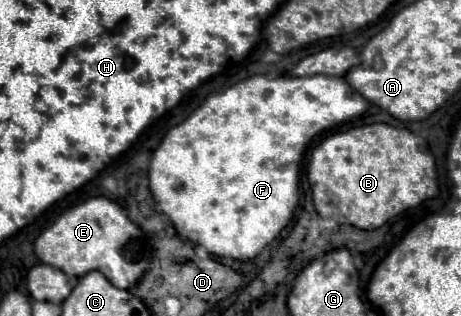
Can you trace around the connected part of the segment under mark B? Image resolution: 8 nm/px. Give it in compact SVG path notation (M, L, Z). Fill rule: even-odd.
M385 123L355 127L321 141L311 153L307 177L321 217L365 231L379 229L391 217L439 193L435 159L427 141L409 129L395 129Z

